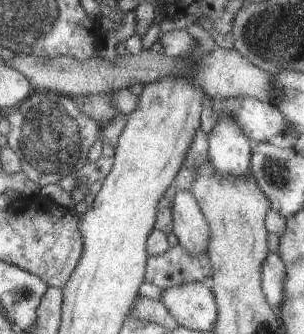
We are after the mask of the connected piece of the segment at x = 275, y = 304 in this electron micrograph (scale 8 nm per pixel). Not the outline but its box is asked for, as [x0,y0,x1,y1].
[260,252,284,310]

